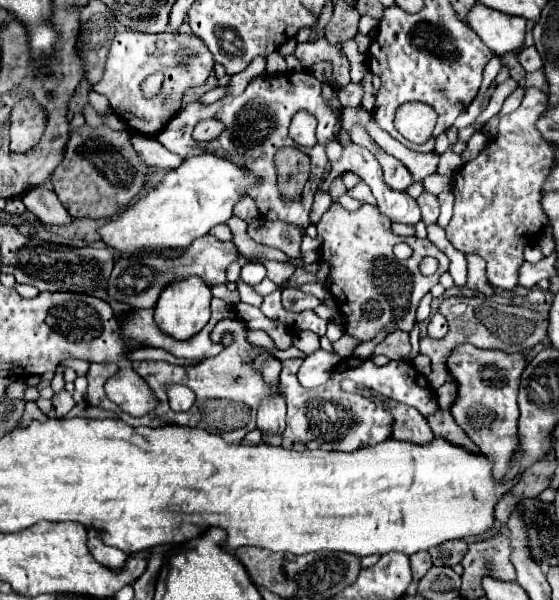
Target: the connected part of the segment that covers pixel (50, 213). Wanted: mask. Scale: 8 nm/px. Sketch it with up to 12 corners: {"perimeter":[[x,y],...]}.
{"perimeter":[[29,188],[21,196],[43,224],[67,226],[69,212],[53,190]]}

